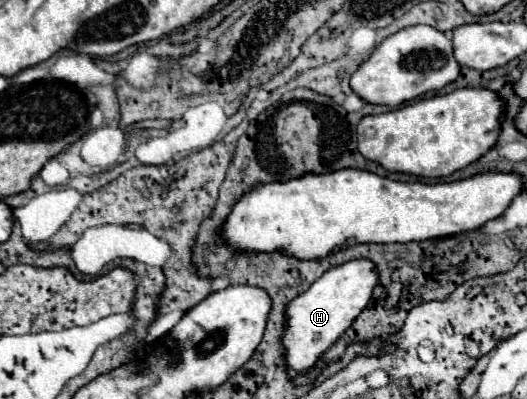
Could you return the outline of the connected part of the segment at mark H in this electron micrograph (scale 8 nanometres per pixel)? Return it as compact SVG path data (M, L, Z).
M348 261L346 265L328 269L318 281L314 281L314 285L310 285L308 291L304 291L302 295L288 301L286 309L284 309L284 331L280 335L280 343L284 349L284 361L286 361L288 369L292 369L300 375L312 371L316 361L348 331L348 327L354 323L354 319L368 305L370 293L376 283L378 283L378 275L374 273L374 265L370 265L370 261Z

